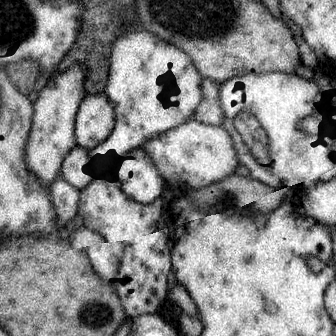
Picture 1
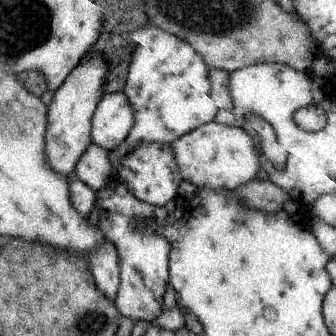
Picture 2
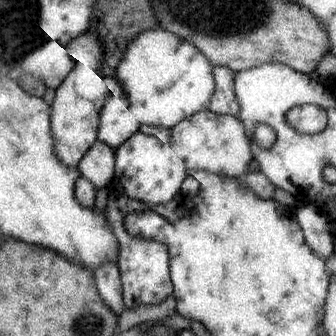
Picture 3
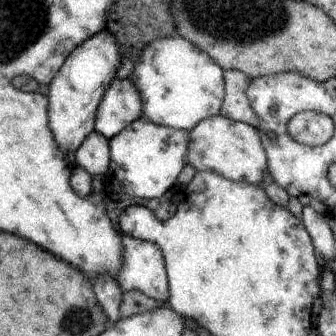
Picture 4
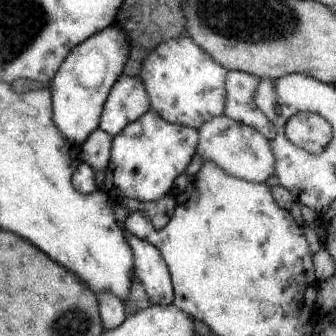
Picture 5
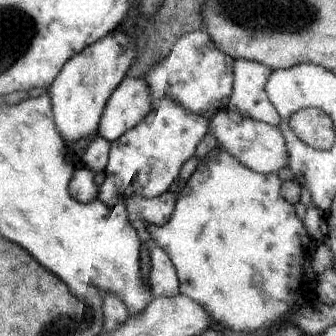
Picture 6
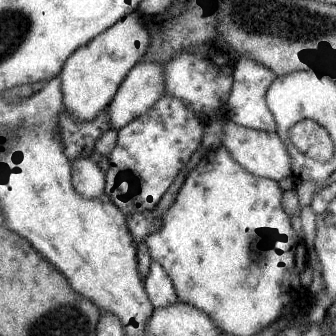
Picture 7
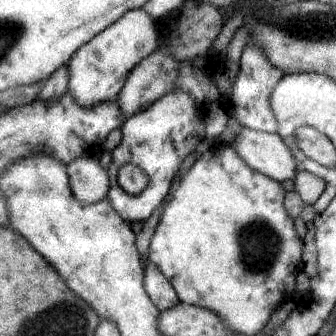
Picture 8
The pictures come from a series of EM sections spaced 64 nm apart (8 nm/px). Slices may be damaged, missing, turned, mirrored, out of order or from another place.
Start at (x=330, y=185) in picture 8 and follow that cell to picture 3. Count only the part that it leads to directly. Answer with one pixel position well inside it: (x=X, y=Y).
(x=295, y=163)

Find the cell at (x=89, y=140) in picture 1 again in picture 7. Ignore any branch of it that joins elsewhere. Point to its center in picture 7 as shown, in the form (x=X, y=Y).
(x=145, y=85)

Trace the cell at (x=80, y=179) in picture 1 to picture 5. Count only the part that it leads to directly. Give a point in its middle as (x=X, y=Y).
(x=96, y=151)

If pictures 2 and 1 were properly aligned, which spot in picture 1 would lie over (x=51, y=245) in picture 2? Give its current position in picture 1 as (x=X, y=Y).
(x=37, y=242)

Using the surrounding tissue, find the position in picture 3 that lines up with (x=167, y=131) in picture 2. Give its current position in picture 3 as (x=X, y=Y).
(x=154, y=120)

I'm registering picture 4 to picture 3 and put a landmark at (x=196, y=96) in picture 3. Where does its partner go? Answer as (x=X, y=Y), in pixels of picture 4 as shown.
(x=203, y=102)

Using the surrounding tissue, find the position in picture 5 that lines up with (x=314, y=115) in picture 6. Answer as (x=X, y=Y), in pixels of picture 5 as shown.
(x=310, y=123)

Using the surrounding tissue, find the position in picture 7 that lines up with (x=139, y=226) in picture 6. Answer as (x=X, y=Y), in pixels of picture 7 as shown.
(x=135, y=234)

